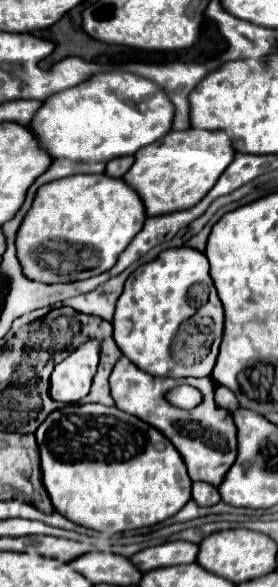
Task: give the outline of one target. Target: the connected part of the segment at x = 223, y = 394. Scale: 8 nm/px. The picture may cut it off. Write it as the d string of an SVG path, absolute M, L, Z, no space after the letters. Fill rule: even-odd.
M216 386L216 402L218 402L218 406L228 408L230 412L234 412L238 408L236 396L228 388L224 388L224 386Z

